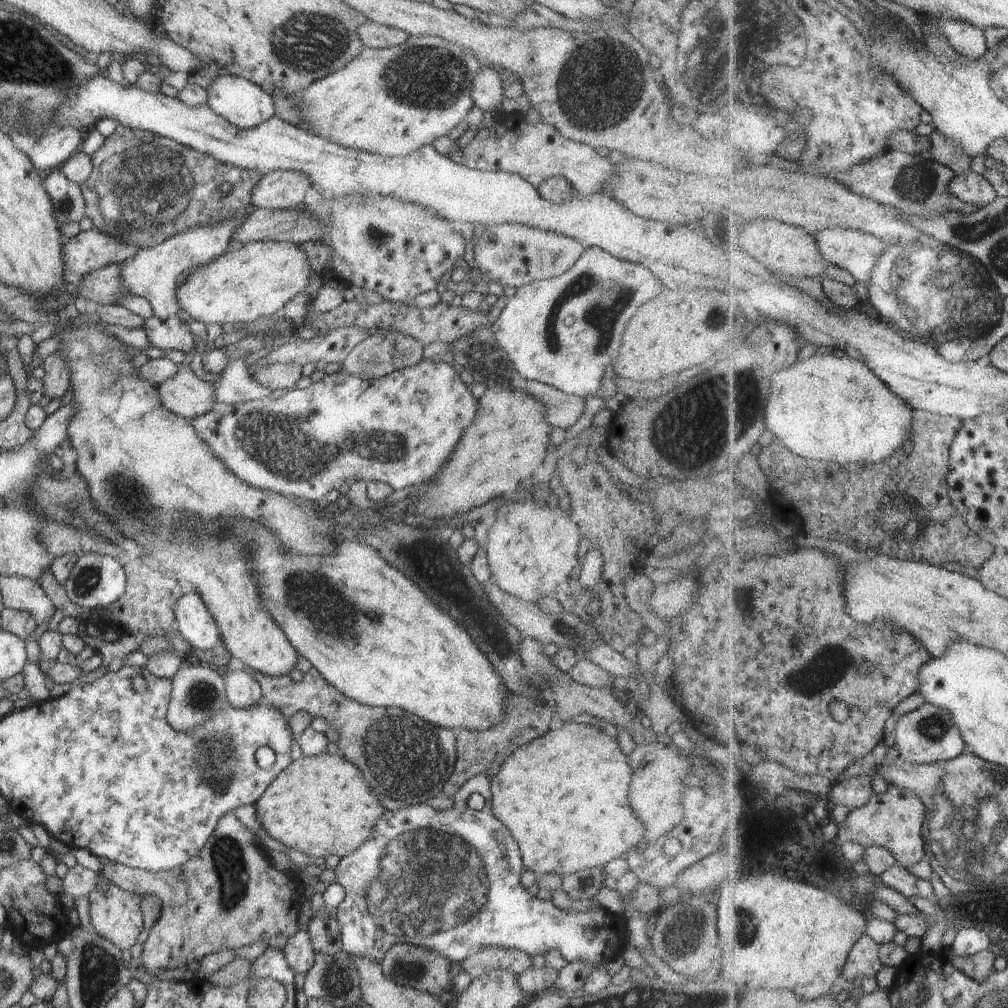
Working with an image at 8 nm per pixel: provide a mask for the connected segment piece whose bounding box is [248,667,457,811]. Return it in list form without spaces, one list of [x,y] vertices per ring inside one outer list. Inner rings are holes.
[[[314,667],[298,682],[288,675],[273,677],[254,669],[248,672],[259,682],[268,704],[275,706],[285,719],[300,711],[308,712],[313,718],[324,718],[330,729],[340,734],[338,753],[361,772],[385,810],[425,803],[443,794],[442,786],[452,776],[457,761],[457,742],[450,730],[436,728],[401,708],[360,704],[332,686]]]

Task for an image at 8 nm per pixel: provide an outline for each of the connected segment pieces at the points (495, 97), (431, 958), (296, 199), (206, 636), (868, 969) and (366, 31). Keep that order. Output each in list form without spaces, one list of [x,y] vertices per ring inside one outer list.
[[[483,64],[475,74],[471,84],[472,102],[483,111],[497,113],[504,98],[504,87],[500,75],[489,65]]]
[[[402,941],[392,946],[389,951],[386,951],[380,963],[382,972],[391,981],[405,987],[429,992],[431,995],[441,999],[447,998],[449,988],[452,986],[450,976],[452,962],[443,954],[422,945],[413,945]]]
[[[272,171],[262,176],[254,186],[251,203],[256,209],[284,210],[302,206],[311,188],[309,178],[294,171]]]
[[[198,592],[183,594],[178,599],[175,622],[176,628],[192,648],[210,650],[222,639],[212,613]]]
[[[866,934],[856,943],[851,952],[843,977],[848,981],[858,980],[858,978],[876,978],[882,968],[884,962],[880,960],[880,943]]]
[[[368,21],[357,28],[358,36],[364,43],[364,47],[375,49],[394,48],[404,44],[409,37],[403,30],[379,25]]]

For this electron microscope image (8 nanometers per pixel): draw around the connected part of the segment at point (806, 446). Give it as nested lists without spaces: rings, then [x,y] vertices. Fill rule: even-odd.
[[[836,352],[814,355],[806,362],[798,362],[790,370],[776,372],[771,378],[774,390],[766,424],[798,456],[838,464],[850,464],[856,460],[878,464],[900,452],[906,444],[906,438],[912,436],[914,410],[908,406],[908,402],[898,396],[873,368],[850,355]]]

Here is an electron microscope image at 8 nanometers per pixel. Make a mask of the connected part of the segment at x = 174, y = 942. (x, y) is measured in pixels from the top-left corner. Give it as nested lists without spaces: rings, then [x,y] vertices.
[[[234,812],[223,814],[206,844],[186,864],[167,871],[145,871],[108,861],[99,872],[121,891],[140,896],[156,895],[161,900],[159,919],[149,928],[149,935],[143,944],[140,957],[146,970],[154,972],[157,968],[177,968],[200,960],[209,953],[230,951],[242,946],[250,946],[258,940],[268,940],[272,936],[284,934],[291,937],[297,928],[297,916],[305,883],[299,876],[277,870],[272,865],[267,850],[256,840],[254,832],[248,830]]]

